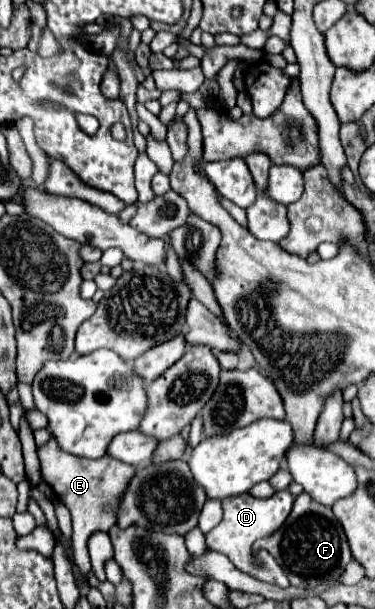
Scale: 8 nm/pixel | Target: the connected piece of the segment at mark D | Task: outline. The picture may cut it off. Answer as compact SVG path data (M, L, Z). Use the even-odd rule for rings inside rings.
M278 491L268 499L258 499L258 497L252 497L248 493L224 499L222 501L224 519L210 533L206 533L206 545L212 551L224 553L236 565L236 569L240 569L240 571L244 571L260 581L274 583L278 587L288 587L288 579L286 579L284 571L278 567L278 563L274 563L274 557L266 549L258 549L254 555L252 545L262 537L270 537L286 521L286 517L292 511L292 503L294 503L294 497L288 491ZM254 557L258 557L262 561L262 565L258 565L254 561Z

